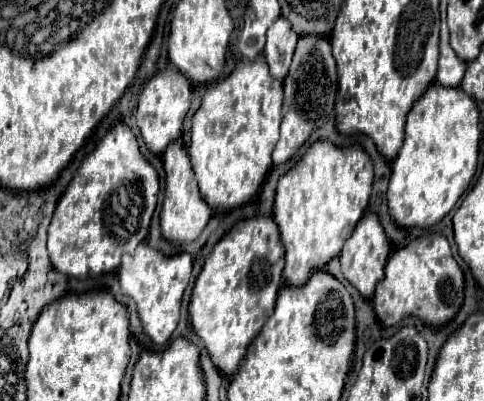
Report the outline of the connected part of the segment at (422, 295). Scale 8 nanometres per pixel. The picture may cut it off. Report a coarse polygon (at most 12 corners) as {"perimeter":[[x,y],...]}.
{"perimeter":[[440,234],[396,249],[372,305],[440,327],[464,275]]}

